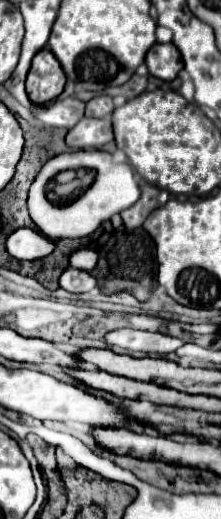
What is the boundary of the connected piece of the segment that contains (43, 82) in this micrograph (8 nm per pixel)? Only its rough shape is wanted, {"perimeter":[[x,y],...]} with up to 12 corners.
{"perimeter":[[50,50],[30,66],[26,92],[44,104],[64,90],[66,74]]}

